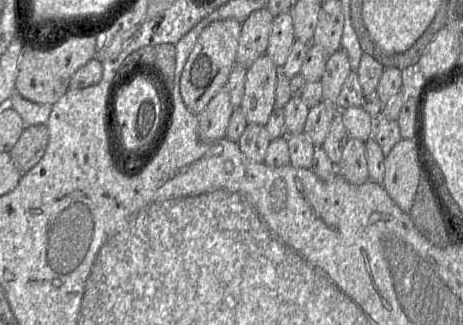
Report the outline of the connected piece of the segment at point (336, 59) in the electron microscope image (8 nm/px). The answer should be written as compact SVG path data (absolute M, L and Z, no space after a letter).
M342 48L328 57L321 79L323 100L336 104L342 86L351 71L348 55Z

